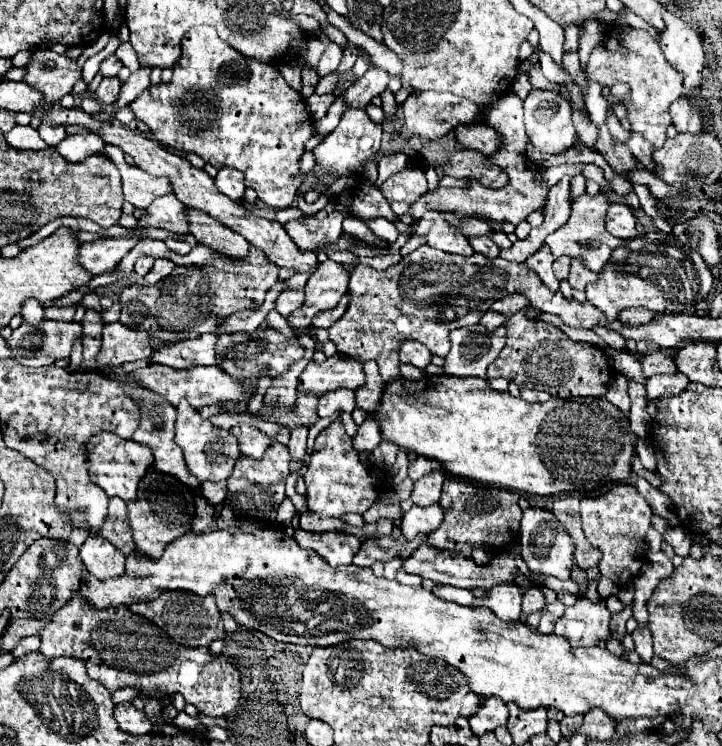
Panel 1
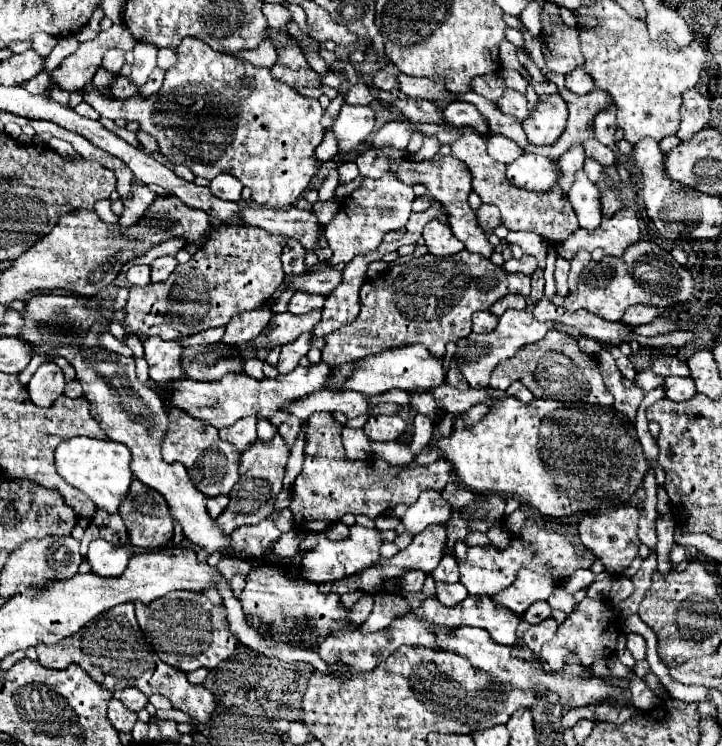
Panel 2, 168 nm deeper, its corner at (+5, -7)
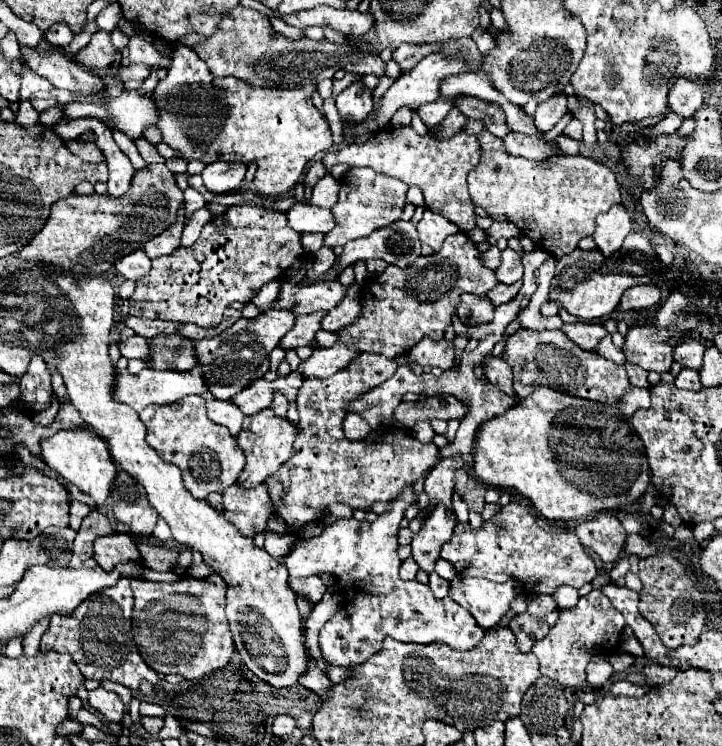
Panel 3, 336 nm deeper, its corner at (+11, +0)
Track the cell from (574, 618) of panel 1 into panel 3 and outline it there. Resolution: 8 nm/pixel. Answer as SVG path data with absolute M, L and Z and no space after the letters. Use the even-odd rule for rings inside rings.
M592 589L588 595L580 597L578 605L572 609L560 611L560 619L550 629L550 633L536 641L532 653L540 661L540 673L558 681L564 687L578 687L586 683L586 665L592 655L612 655L618 651L620 631L624 629L624 617L616 611L610 599L602 593Z

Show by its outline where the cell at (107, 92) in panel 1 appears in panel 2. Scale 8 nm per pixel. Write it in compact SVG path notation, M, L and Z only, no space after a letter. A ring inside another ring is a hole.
M120 76L108 90L110 90L112 98L120 100L120 98L130 98L130 96L134 96L134 94L138 92L138 86L134 86L134 82L130 82L128 76Z

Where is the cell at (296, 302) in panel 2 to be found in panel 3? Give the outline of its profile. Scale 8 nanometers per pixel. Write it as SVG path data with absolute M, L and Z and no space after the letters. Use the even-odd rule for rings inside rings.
M338 279L334 281L318 281L306 287L282 287L280 291L280 307L294 307L298 315L330 311L344 297L344 287Z

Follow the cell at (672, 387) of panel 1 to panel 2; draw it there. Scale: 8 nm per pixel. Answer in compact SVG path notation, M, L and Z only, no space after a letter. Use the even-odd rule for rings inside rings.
M670 376L666 378L666 398L674 402L690 400L696 394L696 386L692 378L680 378L680 376Z

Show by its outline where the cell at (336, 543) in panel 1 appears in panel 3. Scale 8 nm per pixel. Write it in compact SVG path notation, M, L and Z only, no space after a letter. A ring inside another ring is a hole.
M408 487L408 491L404 491L404 495L400 495L400 497L396 497L390 503L390 509L384 515L380 515L374 523L356 521L354 517L338 519L332 525L328 525L318 537L302 541L288 555L286 567L288 567L292 577L306 578L310 575L330 573L330 575L338 577L338 581L340 581L340 587L344 595L343 609L336 613L336 619L330 619L319 632L318 645L320 645L320 651L322 651L322 659L326 663L340 665L340 667L354 667L356 663L362 663L364 659L374 655L382 647L382 641L386 637L392 637L392 639L402 641L402 643L426 643L428 645L428 643L440 641L440 643L450 645L452 649L472 649L488 633L488 629L480 627L476 623L476 619L472 617L472 613L466 611L464 607L456 605L454 599L450 599L450 597L436 599L428 585L422 585L420 581L402 581L398 577L400 557L396 553L396 549L398 549L396 533L398 533L398 525L404 517L406 507L412 505L414 501L416 501L414 491L412 491L412 487Z

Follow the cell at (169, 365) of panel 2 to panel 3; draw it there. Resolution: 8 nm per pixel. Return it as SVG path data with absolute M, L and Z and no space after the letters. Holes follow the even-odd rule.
M134 335L126 341L120 341L120 353L126 357L126 359L142 359L142 361L150 361L150 339L142 337L142 335Z

